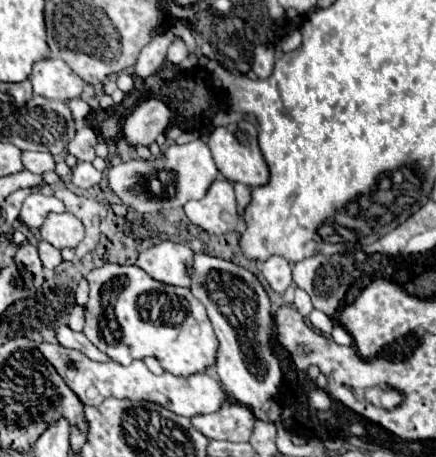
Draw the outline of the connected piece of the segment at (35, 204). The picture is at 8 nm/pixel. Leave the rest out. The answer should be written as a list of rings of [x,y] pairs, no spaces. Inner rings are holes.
[[[33,192],[25,198],[19,218],[29,228],[41,228],[47,214],[51,214],[51,212],[65,212],[65,204],[61,200],[57,200],[55,196],[51,196],[51,194]]]

